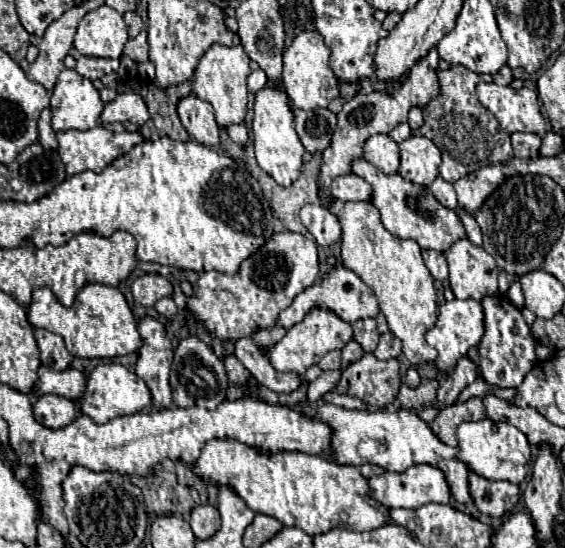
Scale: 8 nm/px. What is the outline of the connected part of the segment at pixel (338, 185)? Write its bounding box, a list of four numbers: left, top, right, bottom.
[330,175,372,201]

